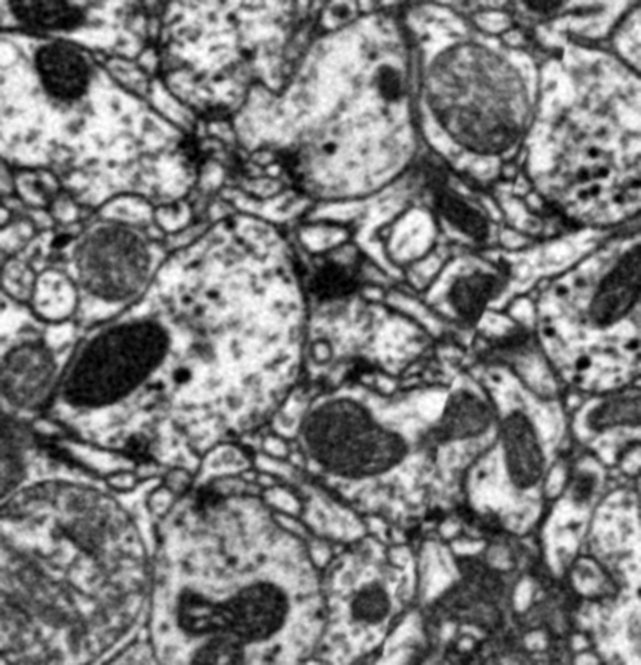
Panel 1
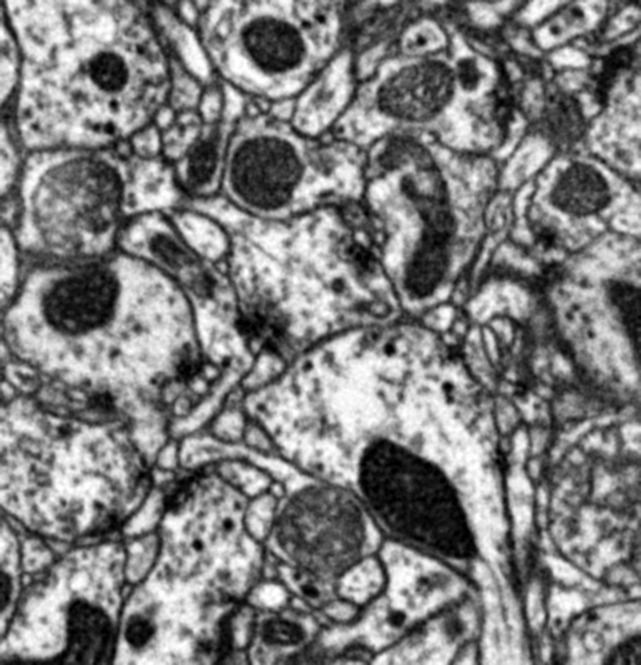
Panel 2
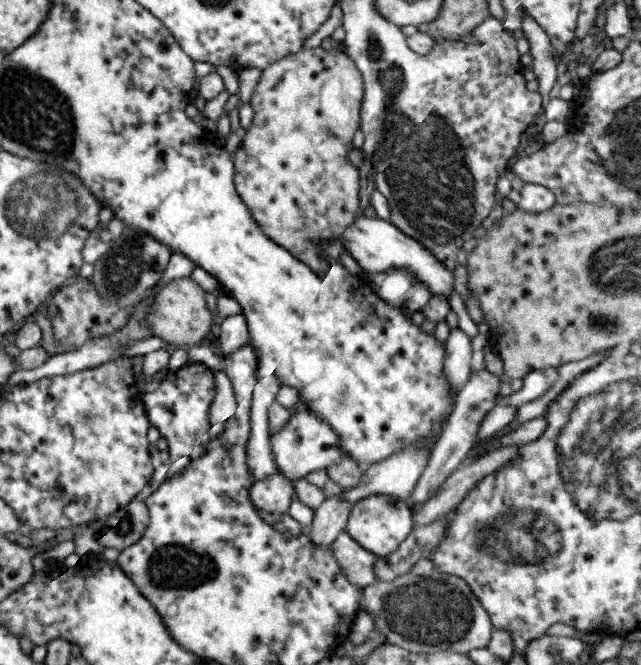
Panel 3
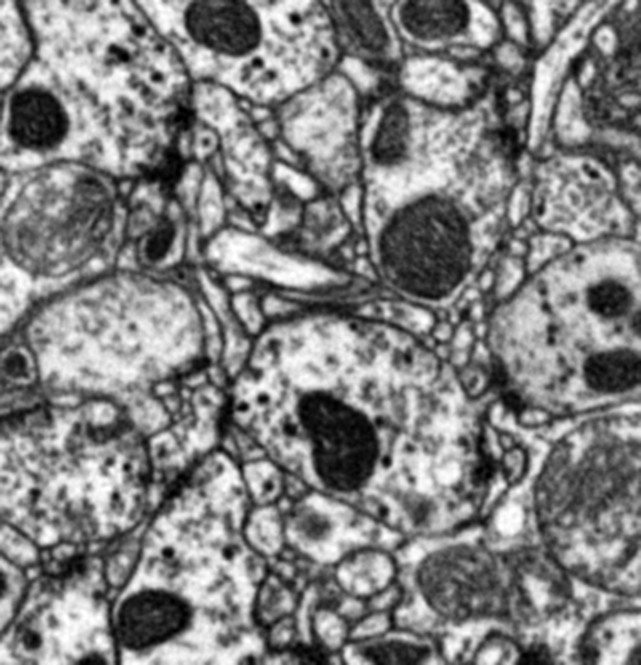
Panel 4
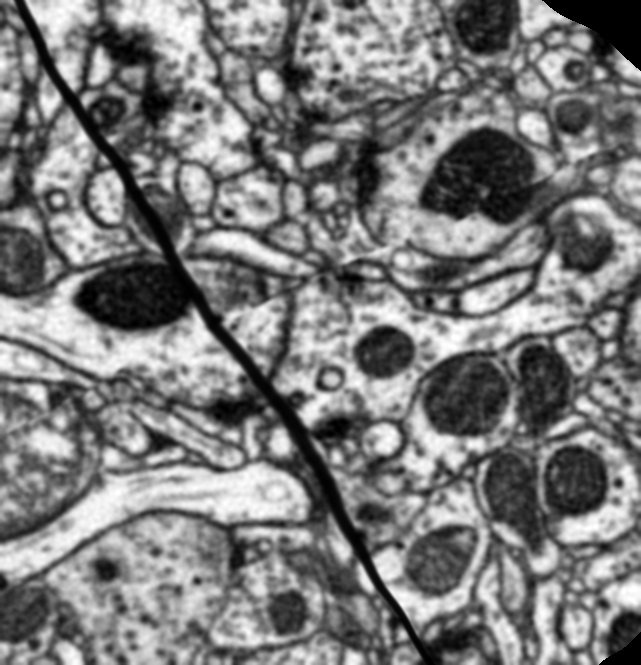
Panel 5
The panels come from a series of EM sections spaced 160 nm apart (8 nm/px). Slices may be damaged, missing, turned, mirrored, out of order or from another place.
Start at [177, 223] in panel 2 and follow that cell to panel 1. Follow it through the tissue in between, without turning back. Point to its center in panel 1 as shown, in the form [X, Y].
[412, 235]

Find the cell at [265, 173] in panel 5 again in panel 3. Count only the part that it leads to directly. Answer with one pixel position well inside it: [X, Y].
[307, 444]

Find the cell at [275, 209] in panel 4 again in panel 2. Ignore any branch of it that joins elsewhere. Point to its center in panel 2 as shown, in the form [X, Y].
[218, 323]

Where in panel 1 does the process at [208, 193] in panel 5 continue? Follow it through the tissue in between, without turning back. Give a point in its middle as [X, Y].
[131, 210]

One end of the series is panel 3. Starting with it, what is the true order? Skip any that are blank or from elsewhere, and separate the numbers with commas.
3, 4, 1, 2, 5

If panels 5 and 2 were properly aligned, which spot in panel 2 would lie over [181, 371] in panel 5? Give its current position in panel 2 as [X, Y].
[465, 427]

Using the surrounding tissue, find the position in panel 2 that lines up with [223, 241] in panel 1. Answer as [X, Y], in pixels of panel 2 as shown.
[268, 425]

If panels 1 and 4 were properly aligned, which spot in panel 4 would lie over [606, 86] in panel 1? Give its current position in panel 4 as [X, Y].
[43, 92]

